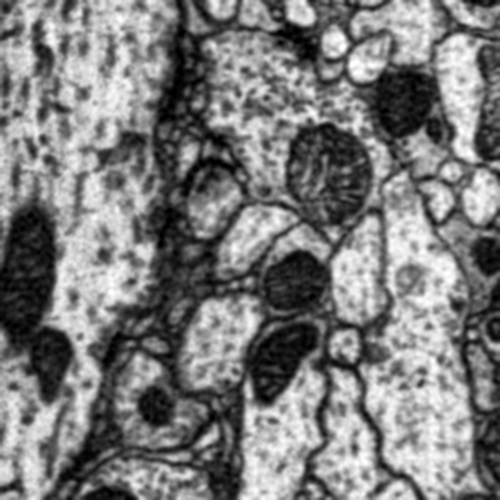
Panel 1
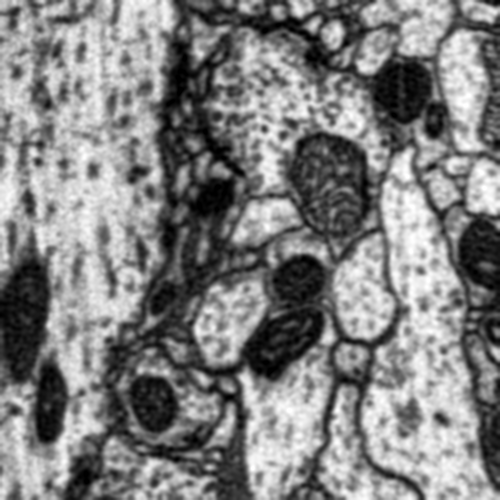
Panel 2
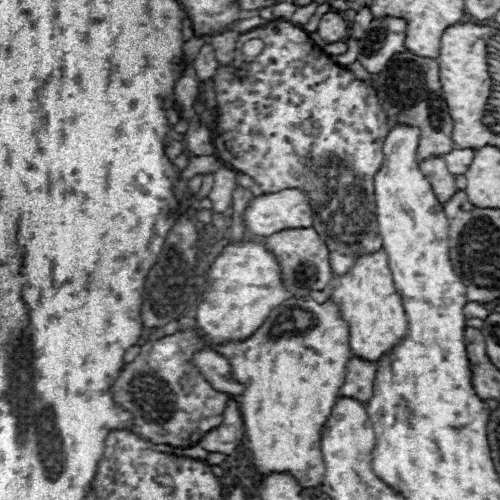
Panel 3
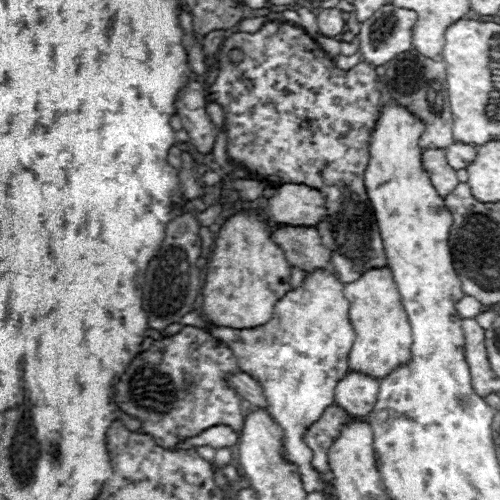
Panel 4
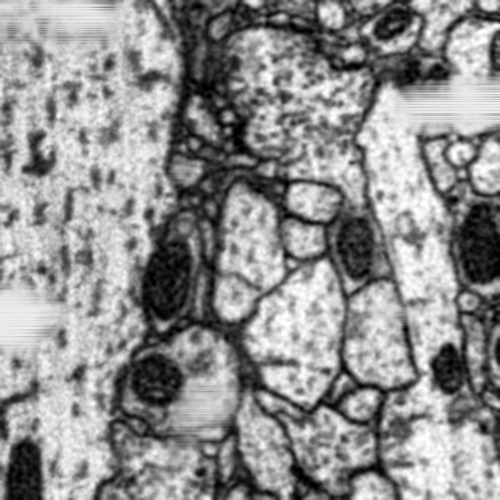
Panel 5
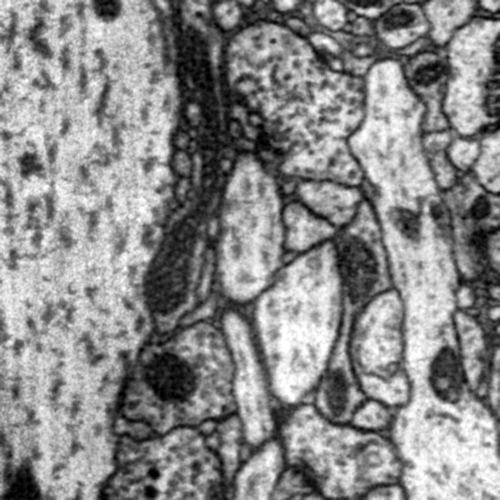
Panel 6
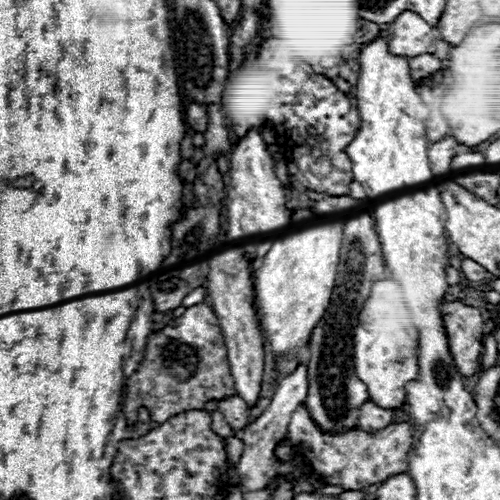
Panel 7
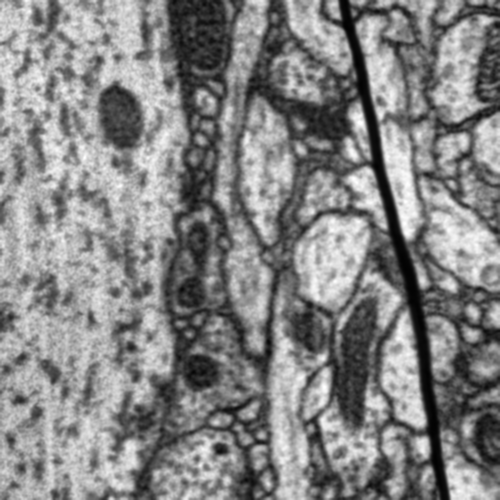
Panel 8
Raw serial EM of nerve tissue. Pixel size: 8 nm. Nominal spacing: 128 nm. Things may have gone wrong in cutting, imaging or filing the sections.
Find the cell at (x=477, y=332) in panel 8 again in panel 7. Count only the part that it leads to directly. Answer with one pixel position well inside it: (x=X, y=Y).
(x=490, y=348)

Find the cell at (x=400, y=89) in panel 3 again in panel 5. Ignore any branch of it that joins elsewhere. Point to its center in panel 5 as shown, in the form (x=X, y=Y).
(x=424, y=78)

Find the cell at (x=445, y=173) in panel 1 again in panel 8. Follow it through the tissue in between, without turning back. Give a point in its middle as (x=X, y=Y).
(x=450, y=148)

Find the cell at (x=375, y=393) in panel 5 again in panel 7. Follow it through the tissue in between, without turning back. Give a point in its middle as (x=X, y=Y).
(x=372, y=417)

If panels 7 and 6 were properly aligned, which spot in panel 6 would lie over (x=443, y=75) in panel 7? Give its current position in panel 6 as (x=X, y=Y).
(x=440, y=64)

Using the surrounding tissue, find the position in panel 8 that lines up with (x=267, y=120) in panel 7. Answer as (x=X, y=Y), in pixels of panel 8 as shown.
(x=274, y=107)

